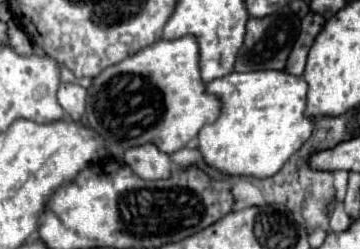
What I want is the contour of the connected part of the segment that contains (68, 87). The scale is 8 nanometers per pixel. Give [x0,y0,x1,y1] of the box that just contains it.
[58,84,86,124]

